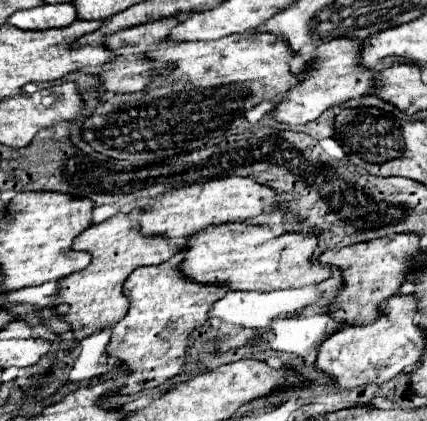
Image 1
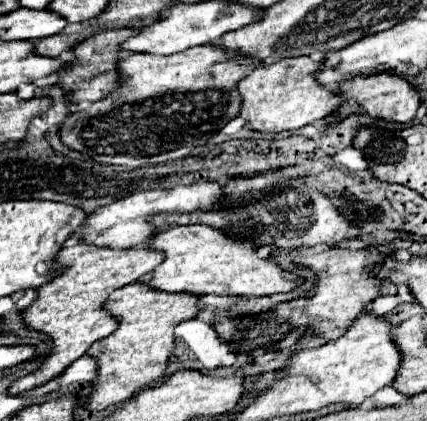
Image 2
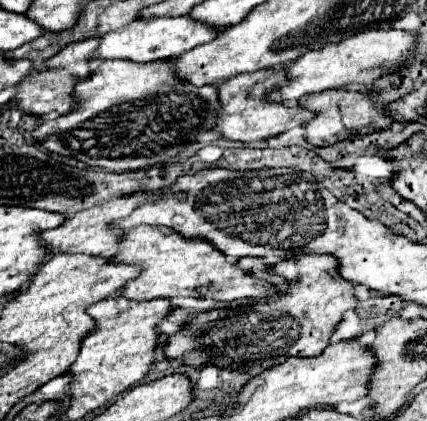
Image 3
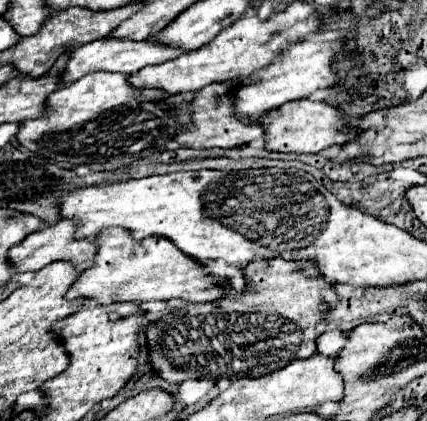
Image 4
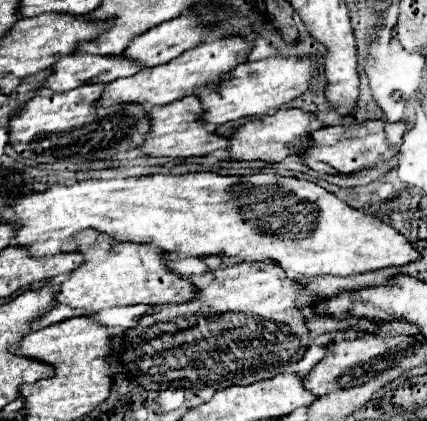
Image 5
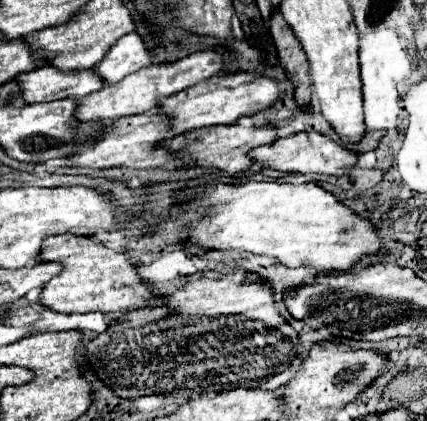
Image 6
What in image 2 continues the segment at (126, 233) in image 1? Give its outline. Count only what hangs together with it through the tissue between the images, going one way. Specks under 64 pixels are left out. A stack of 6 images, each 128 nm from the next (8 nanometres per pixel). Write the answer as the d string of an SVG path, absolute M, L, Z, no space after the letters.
M74 244L70 248L62 248L56 254L58 268L64 268L48 282L36 288L34 302L22 310L24 324L30 330L42 332L52 340L52 350L48 360L32 374L18 378L10 384L8 394L16 396L36 386L46 384L48 380L56 378L64 368L68 368L74 360L78 360L96 340L106 338L110 332L116 330L116 320L104 312L106 298L126 286L142 278L144 274L152 272L156 264L160 264L160 252L144 250L110 250L110 248L92 248L88 244Z

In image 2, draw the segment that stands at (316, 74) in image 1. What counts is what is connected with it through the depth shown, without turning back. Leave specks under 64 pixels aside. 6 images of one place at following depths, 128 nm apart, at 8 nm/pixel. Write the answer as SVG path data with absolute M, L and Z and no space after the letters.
M298 56L280 60L276 64L260 64L252 72L248 72L238 82L238 92L242 98L240 116L246 120L246 126L254 132L276 134L284 130L296 130L316 120L326 118L336 110L336 96L332 96L326 86L316 82L316 74L320 70L320 60L310 56Z

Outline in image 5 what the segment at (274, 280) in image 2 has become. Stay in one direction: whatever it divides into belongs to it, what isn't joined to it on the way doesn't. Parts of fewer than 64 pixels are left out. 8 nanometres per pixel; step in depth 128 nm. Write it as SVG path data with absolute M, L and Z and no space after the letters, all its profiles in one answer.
M88 228L72 236L72 240L62 246L62 252L80 252L84 260L76 270L72 270L68 280L56 286L54 300L70 308L86 310L88 314L128 304L158 306L172 302L188 302L192 300L192 296L196 296L196 290L188 284L188 278L170 272L162 256L148 248L148 244L116 242L104 236L102 232L92 232L92 228Z

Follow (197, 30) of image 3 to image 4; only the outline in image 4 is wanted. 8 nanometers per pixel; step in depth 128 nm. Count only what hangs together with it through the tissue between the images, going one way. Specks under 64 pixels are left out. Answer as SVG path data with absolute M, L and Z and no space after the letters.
M104 38L104 40L84 44L84 46L76 48L74 52L70 52L68 64L62 72L62 82L76 82L82 76L86 76L88 72L120 72L120 74L130 76L144 66L162 64L162 62L172 60L172 58L182 54L182 52L176 52L174 48L170 50L170 48L162 48L162 46L164 44L150 44L150 40L132 42L132 40L112 40L112 38Z

